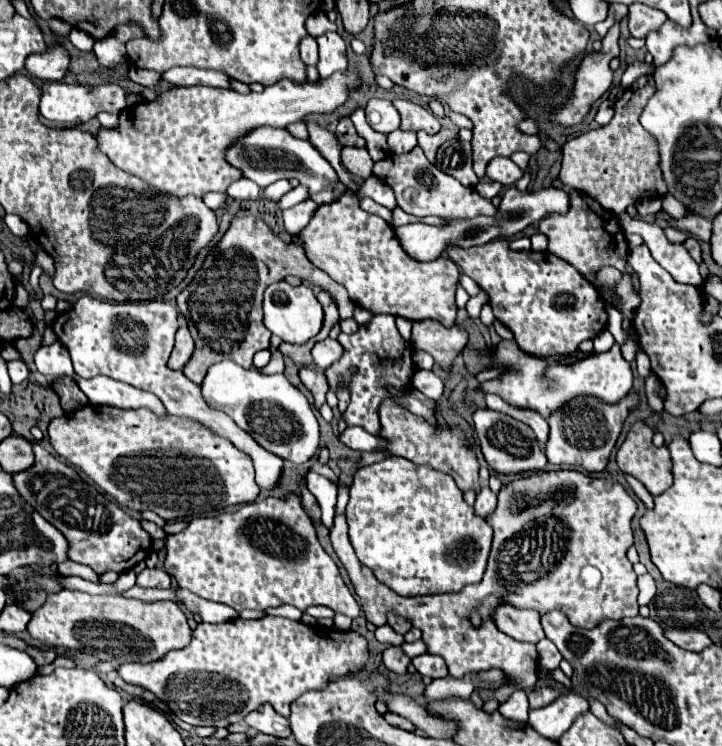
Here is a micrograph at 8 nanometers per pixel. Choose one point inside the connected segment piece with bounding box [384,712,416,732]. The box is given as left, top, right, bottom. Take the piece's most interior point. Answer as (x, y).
(394, 719)

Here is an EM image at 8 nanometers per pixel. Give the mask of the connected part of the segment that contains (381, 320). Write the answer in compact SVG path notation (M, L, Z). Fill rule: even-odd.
M373 316L367 324L359 328L359 332L351 336L339 336L337 338L343 346L343 356L339 362L325 370L331 390L336 392L339 384L347 386L351 390L351 404L347 412L343 414L347 426L361 426L363 430L371 434L379 434L379 404L383 398L391 396L387 392L387 386L395 386L397 390L403 392L401 398L395 398L401 406L405 406L407 396L409 396L409 410L417 416L423 416L431 424L435 424L435 402L423 396L419 390L411 386L411 378L415 372L413 360L411 360L411 346L401 338L401 334L395 328L395 318L393 316ZM357 368L355 374L351 374L351 369Z

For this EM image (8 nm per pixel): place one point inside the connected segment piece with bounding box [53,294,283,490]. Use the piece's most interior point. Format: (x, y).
(130, 342)

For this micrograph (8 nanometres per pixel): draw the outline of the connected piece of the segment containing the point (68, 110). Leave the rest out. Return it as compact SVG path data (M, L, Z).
M45 82L41 86L41 102L39 102L39 114L45 120L53 122L69 122L79 120L87 122L95 118L99 112L113 112L119 114L129 104L125 100L125 92L117 84L101 84L101 86L79 86L79 84L65 84L65 82Z

